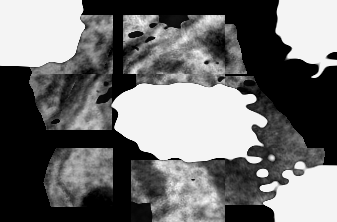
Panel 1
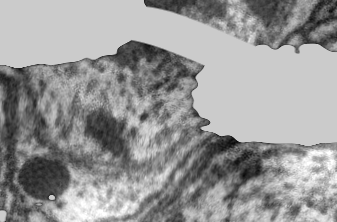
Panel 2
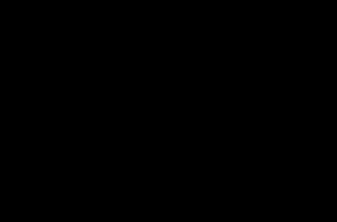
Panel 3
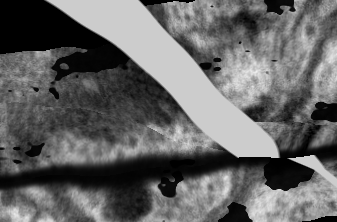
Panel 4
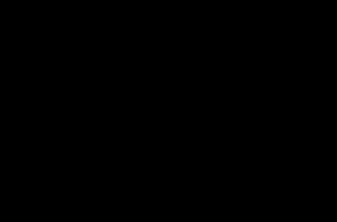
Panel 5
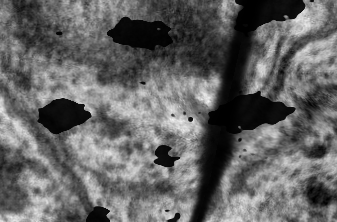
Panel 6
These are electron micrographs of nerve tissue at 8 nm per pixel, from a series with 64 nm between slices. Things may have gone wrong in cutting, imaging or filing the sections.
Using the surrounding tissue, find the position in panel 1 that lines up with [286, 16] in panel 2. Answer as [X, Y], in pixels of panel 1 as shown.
[212, 25]

